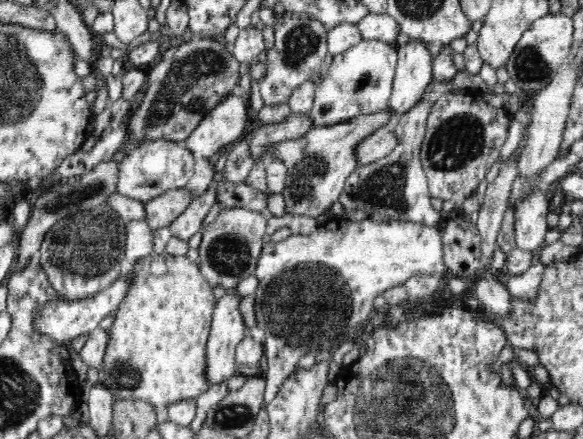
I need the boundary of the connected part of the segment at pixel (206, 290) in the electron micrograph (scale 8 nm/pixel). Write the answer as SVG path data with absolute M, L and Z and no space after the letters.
M152 252L150 256L135 262L131 271L130 290L118 306L108 332L110 342L100 368L103 384L116 399L146 400L154 407L168 407L180 400L197 400L207 392L211 383L206 375L206 342L216 302L212 289L199 263L192 262L186 255L158 255Z

